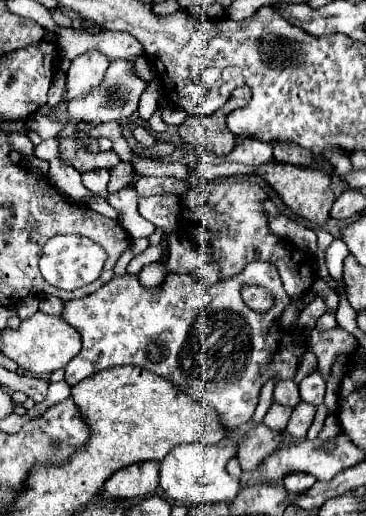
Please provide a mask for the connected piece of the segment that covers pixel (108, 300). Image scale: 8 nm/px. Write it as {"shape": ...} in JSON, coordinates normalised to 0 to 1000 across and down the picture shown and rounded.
{"shape":[[[661,525],[623,545],[563,552],[541,529],[464,529],[432,556],[393,560],[377,545],[377,533],[344,529],[339,537],[311,537],[251,572],[175,583],[169,618],[197,630],[224,657],[219,684],[175,711],[175,738],[202,750],[213,738],[246,731],[257,719],[279,719],[311,707],[372,707],[448,731],[530,777],[579,785],[579,793],[590,793],[601,808],[601,820],[617,831],[678,820],[710,777],[710,758],[721,742],[732,734],[803,734],[814,707],[836,684],[836,653],[809,638],[770,641],[770,634],[760,630],[760,614],[792,591],[792,576],[776,568],[765,541],[754,541],[749,595],[738,603],[699,607],[667,591],[656,572],[661,556],[716,548],[716,541],[694,541],[689,533],[689,525]]]}

